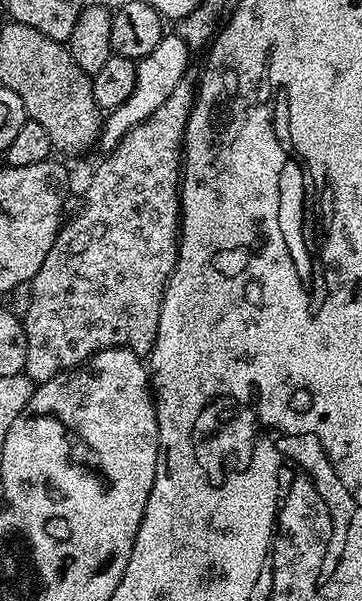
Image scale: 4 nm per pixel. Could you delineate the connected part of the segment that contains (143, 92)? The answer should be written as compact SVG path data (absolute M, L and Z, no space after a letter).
M168 32L158 44L158 48L154 48L154 52L150 52L136 62L134 92L130 92L129 98L124 103L118 104L118 108L111 110L103 119L100 128L99 149L104 149L104 152L113 150L126 136L126 132L130 132L135 126L142 124L142 120L146 120L146 116L153 114L174 93L174 88L178 88L178 84L189 73L188 57L190 57L188 45L180 38L179 33Z

